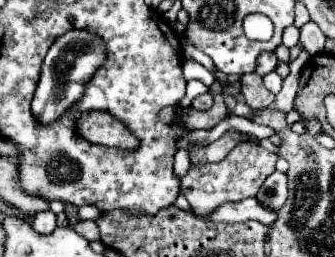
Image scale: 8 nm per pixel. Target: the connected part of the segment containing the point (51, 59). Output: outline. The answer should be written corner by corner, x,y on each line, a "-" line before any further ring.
69,30
57,42
51,46
51,50
45,56
41,80
33,98
33,114
41,124
51,124
59,120
81,96
85,84
91,80
95,70
105,60
105,46
103,40
97,34
91,34
87,30

